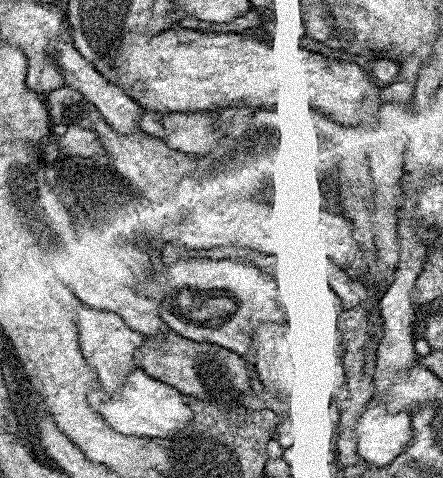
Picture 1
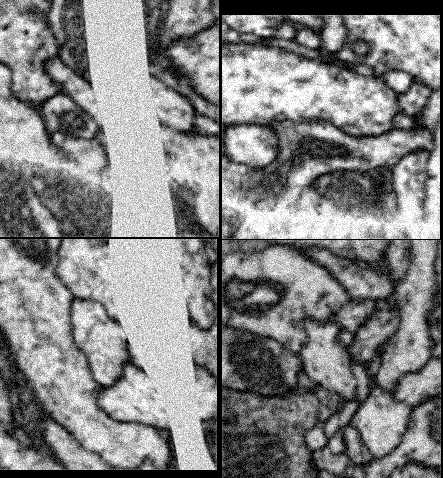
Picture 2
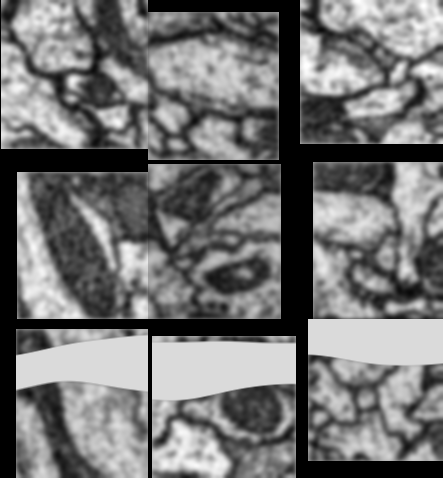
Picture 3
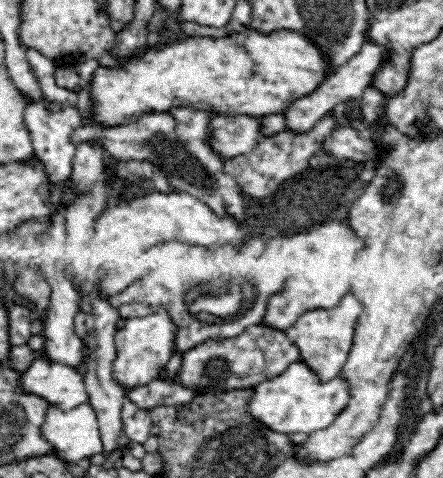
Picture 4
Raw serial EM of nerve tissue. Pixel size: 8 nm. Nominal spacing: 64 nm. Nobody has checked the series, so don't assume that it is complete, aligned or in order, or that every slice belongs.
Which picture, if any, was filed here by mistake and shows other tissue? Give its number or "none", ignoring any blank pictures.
none

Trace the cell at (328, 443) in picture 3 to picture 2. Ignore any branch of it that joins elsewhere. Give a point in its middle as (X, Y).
(380, 425)

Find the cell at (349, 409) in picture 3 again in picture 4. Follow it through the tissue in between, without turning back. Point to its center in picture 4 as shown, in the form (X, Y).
(145, 344)

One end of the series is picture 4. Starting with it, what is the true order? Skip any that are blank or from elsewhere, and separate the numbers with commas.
4, 1, 2, 3

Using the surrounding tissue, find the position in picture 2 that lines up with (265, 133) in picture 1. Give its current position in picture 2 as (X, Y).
(307, 144)

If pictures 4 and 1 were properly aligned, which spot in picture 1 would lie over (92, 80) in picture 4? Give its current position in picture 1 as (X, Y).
(362, 76)

